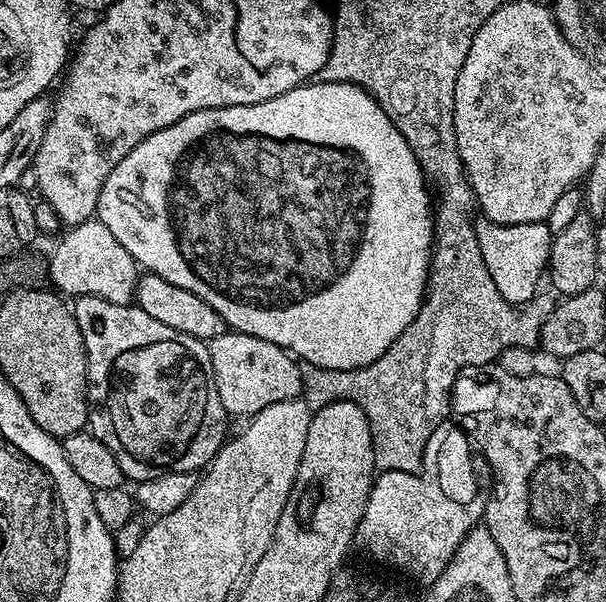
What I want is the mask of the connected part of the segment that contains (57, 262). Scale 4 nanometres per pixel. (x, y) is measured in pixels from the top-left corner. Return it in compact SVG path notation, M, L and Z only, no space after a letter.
M95 217L83 223L73 224L67 231L70 232L55 245L54 252L48 255L49 282L55 283L53 286L66 297L91 295L104 301L112 301L116 305L130 303L134 297L134 290L138 287L140 268L132 253L128 253L128 249L124 249L124 245L120 245L120 241L112 237L112 233L108 233L108 225L104 225Z

